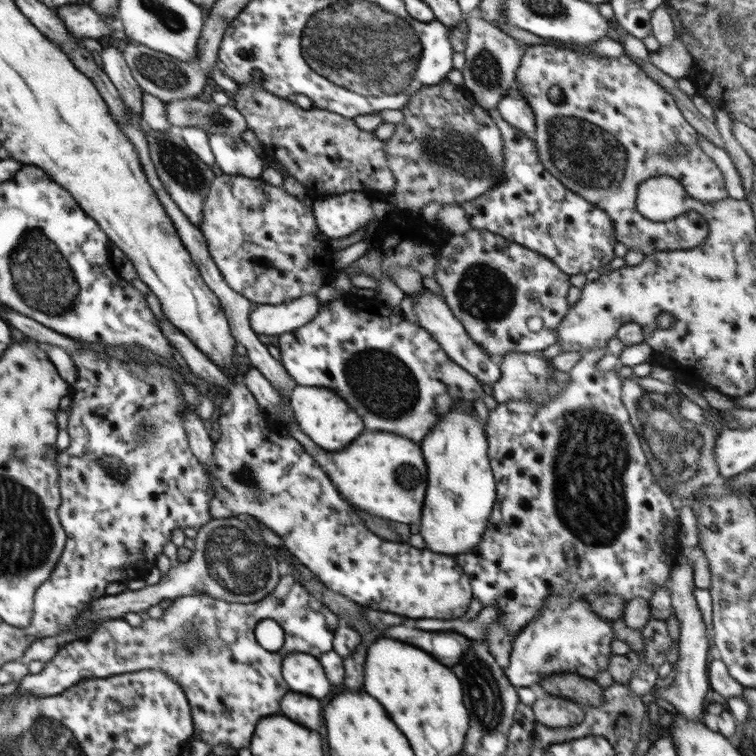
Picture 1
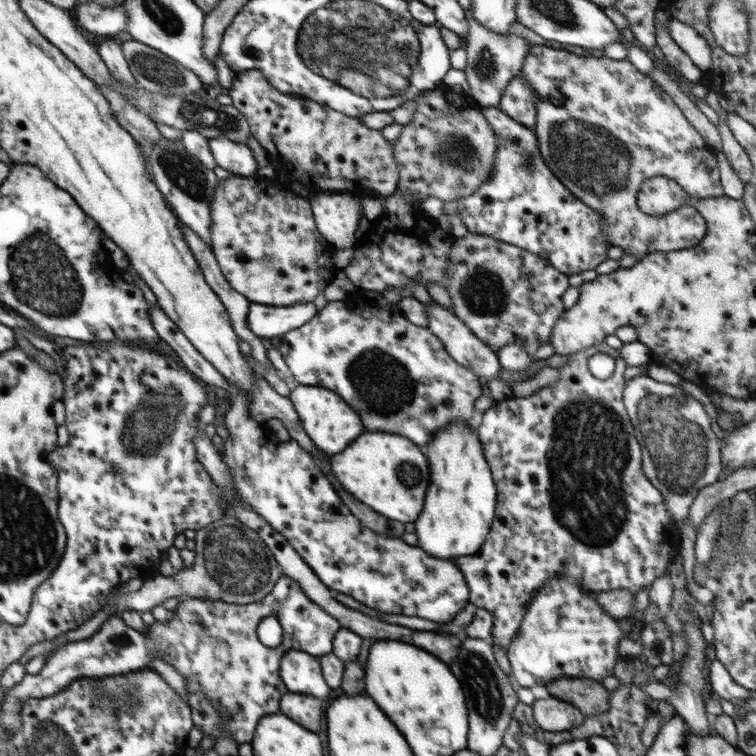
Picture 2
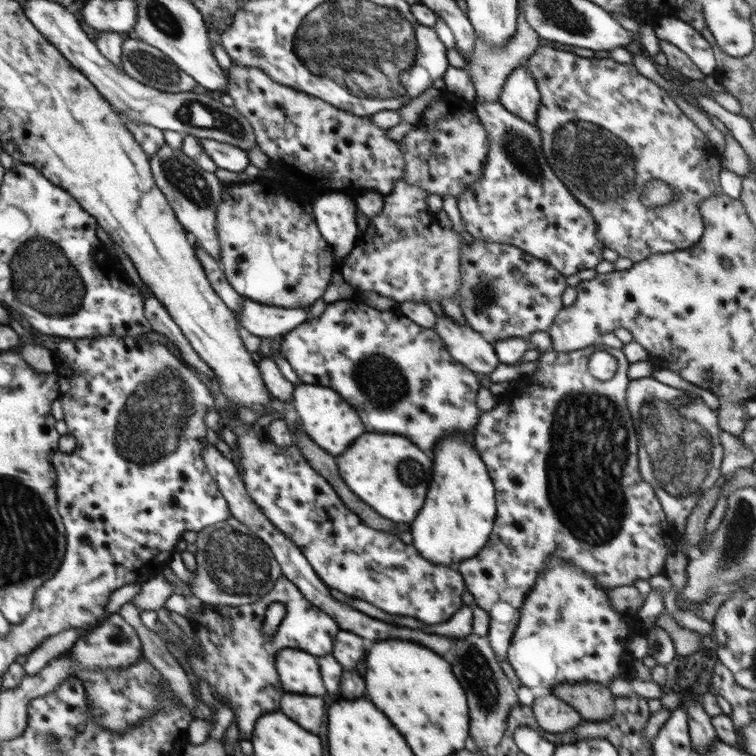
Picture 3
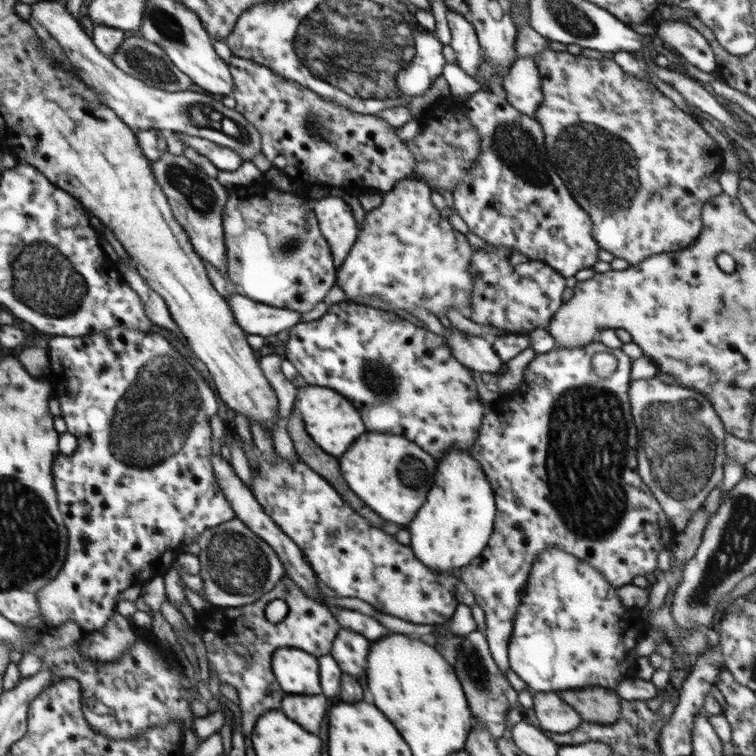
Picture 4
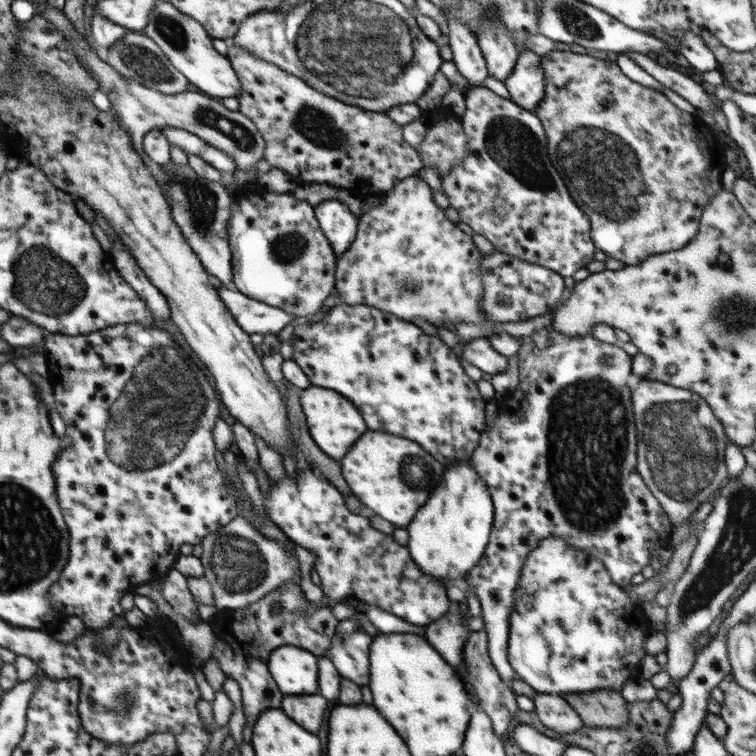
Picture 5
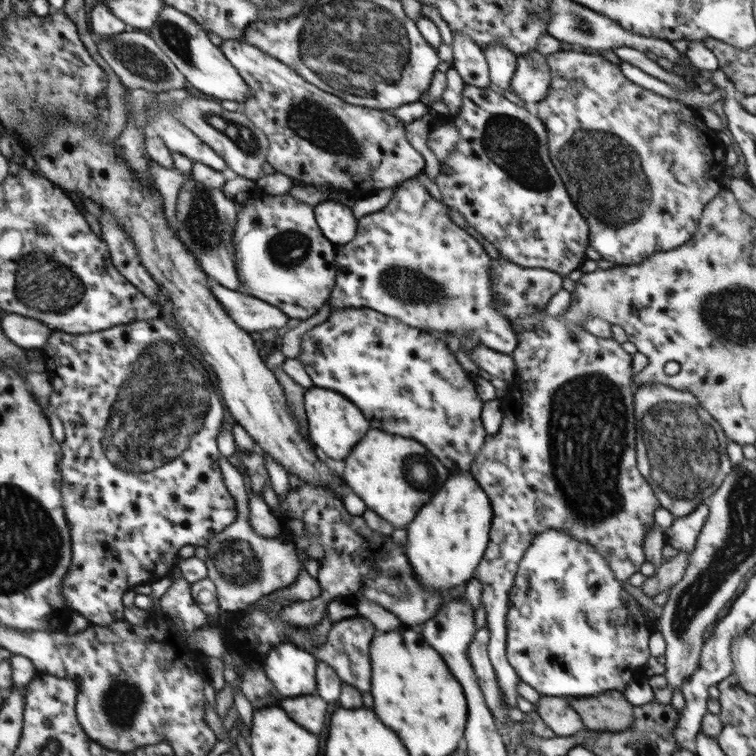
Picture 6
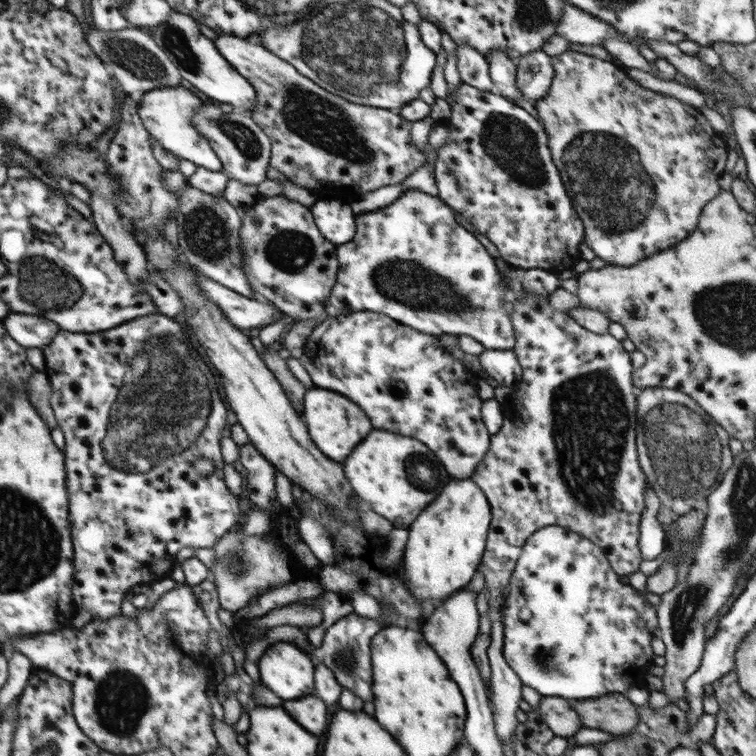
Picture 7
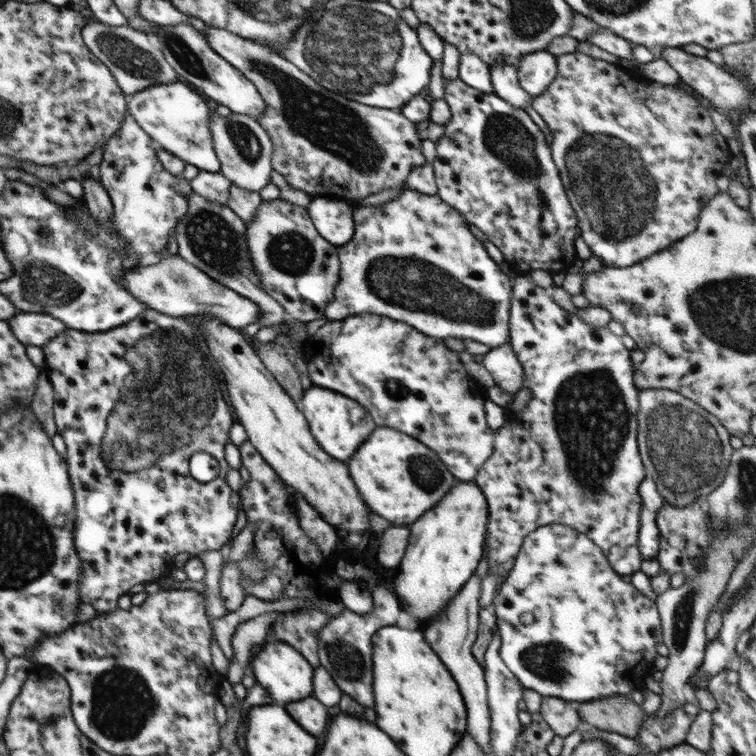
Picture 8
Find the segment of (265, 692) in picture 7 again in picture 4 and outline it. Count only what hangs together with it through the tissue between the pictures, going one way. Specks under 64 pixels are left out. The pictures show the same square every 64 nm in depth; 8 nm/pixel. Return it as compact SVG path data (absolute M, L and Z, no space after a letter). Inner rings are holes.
M340 627L330 651L344 674L352 678L364 679L367 670L367 656L370 640L364 635L356 634L350 627Z

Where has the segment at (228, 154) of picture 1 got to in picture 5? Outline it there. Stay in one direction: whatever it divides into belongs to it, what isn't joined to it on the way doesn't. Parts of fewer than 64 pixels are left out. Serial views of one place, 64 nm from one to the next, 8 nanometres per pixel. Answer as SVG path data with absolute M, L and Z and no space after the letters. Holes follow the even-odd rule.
M170 125L160 128L160 130L162 134L165 134L171 146L182 148L186 155L198 156L218 171L236 170L236 164L234 164L234 160L228 154L224 154L218 148L214 148L214 146L202 140L202 138L198 138L195 134Z

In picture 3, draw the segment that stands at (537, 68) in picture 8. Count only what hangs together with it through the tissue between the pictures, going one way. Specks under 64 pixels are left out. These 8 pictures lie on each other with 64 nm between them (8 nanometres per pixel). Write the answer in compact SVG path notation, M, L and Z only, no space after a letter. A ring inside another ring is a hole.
M526 62L518 65L506 81L502 92L499 94L499 101L508 111L518 117L535 124L537 122L537 108L541 96L537 87L534 75L530 73Z

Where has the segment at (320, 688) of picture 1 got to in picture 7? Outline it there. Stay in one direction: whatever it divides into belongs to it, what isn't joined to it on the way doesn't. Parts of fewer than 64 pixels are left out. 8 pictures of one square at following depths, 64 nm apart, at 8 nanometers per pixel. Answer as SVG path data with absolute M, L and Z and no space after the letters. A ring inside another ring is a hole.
M278 641L269 645L258 662L259 677L282 700L312 694L314 666L296 644Z

